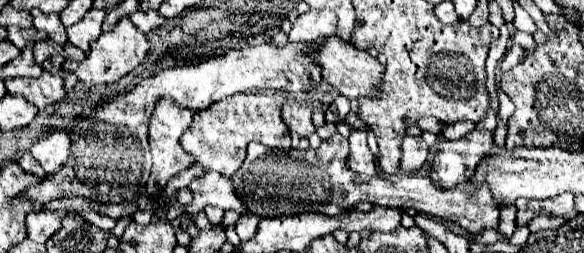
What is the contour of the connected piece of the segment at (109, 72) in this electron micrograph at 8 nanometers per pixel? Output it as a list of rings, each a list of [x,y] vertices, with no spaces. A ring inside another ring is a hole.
[[[122,18],[112,32],[102,34],[96,42],[92,42],[90,46],[90,54],[86,56],[84,62],[74,62],[74,74],[84,82],[84,84],[108,84],[108,82],[116,82],[122,76],[126,76],[128,72],[132,72],[148,54],[148,40],[146,36],[132,24],[130,18]]]

